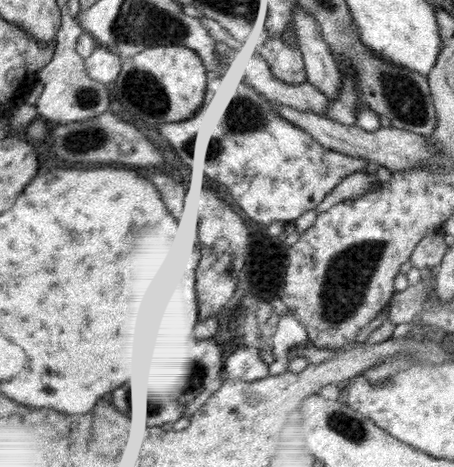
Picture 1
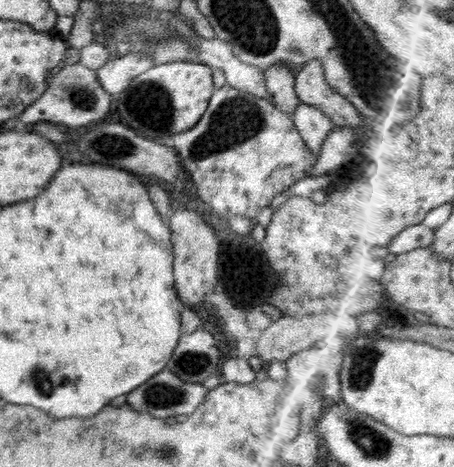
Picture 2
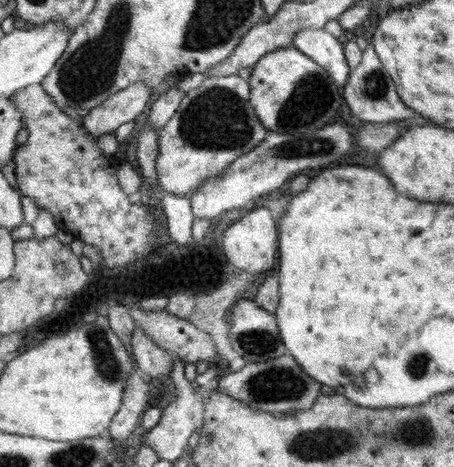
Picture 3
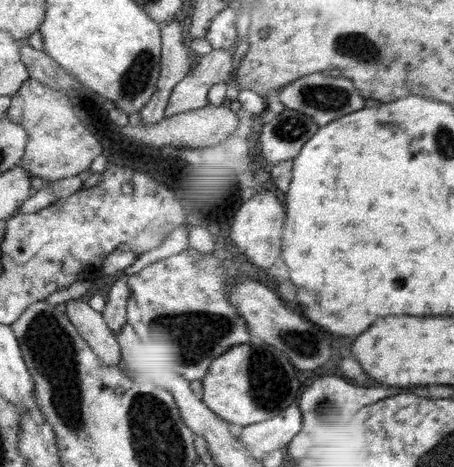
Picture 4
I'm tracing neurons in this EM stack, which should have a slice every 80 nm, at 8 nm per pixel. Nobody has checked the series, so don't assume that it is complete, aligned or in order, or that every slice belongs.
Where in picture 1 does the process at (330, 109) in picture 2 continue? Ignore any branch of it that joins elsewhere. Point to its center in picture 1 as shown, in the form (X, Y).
(323, 69)

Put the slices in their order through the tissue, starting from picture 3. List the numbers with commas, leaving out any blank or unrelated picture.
3, 4, 2, 1

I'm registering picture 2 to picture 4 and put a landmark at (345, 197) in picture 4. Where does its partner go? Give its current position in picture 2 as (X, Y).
(119, 304)

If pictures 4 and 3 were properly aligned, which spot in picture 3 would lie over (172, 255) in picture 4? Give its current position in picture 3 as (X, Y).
(180, 202)

